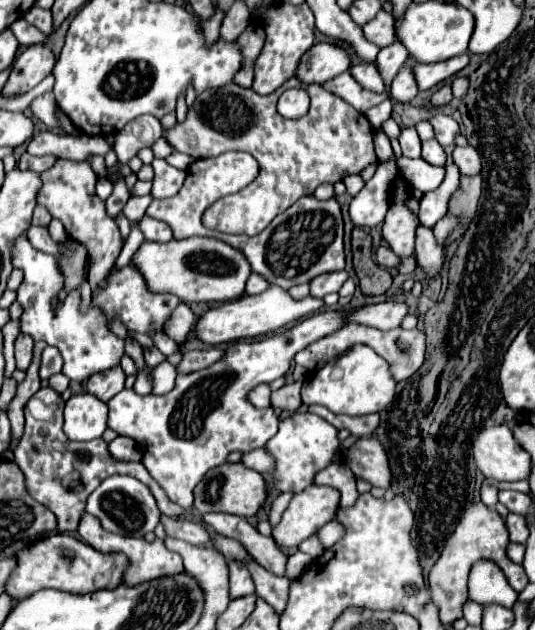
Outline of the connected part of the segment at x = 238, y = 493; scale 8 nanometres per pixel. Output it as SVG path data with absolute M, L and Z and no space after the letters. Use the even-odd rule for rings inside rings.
M240 462L238 464L220 464L218 468L208 470L206 476L200 480L200 484L196 486L194 508L200 510L202 514L226 512L226 514L250 518L258 512L264 498L266 498L266 486L264 486L264 478L258 472L244 468Z

